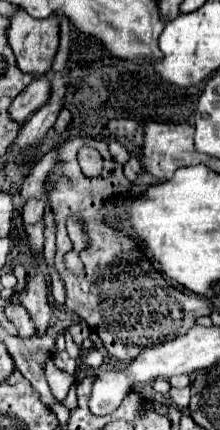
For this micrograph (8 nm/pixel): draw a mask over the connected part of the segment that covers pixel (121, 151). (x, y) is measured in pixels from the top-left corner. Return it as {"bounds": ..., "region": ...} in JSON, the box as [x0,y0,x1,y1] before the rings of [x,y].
{"bounds":[108,140,130,166],"region":[[[112,140],[110,144],[108,144],[108,150],[110,150],[110,156],[112,156],[112,160],[114,162],[118,162],[120,166],[124,166],[126,162],[128,162],[128,158],[130,158],[130,154],[128,154],[128,150],[118,142],[118,140]]]}

